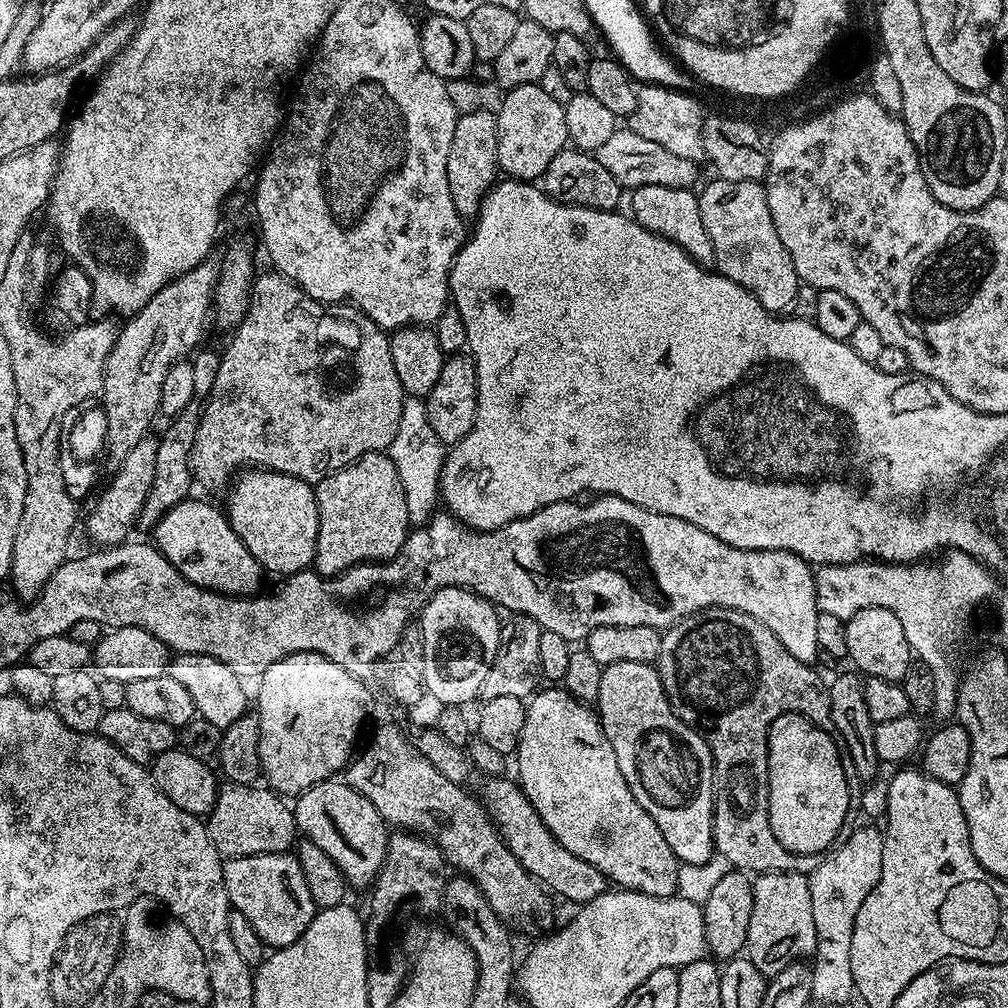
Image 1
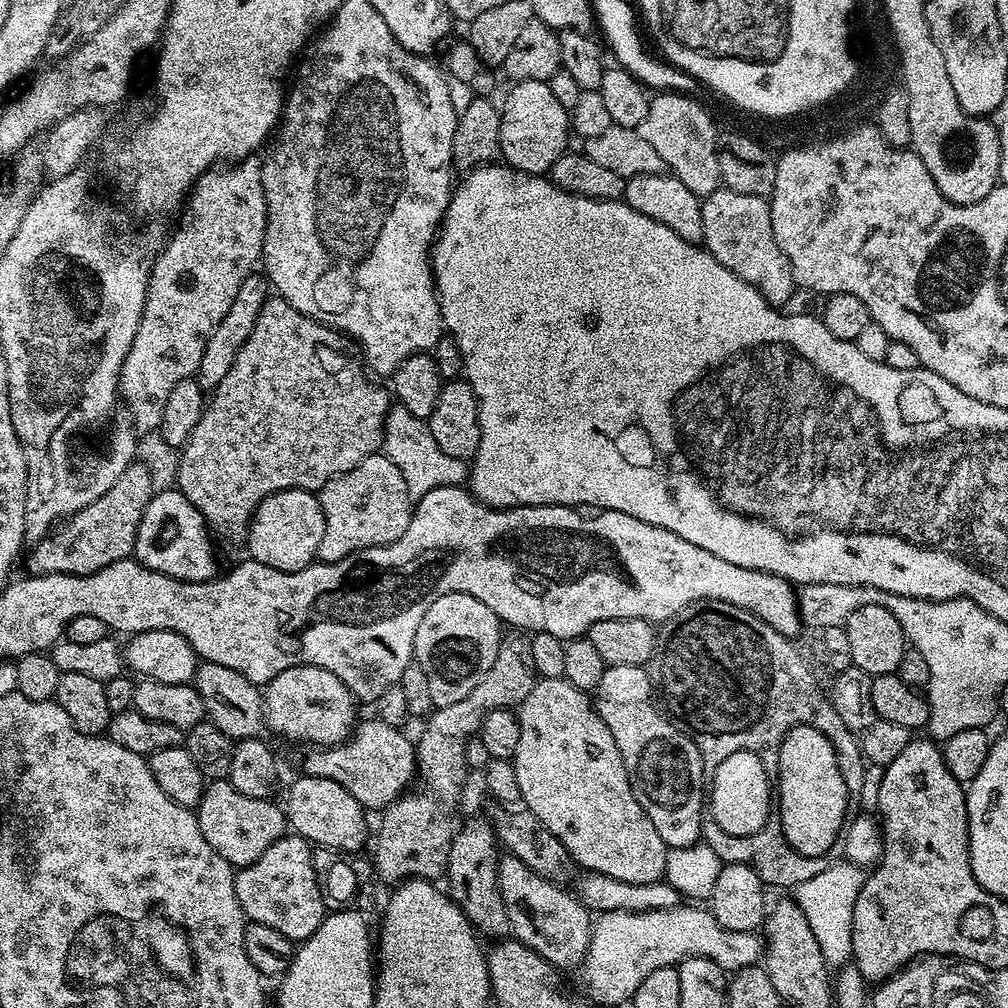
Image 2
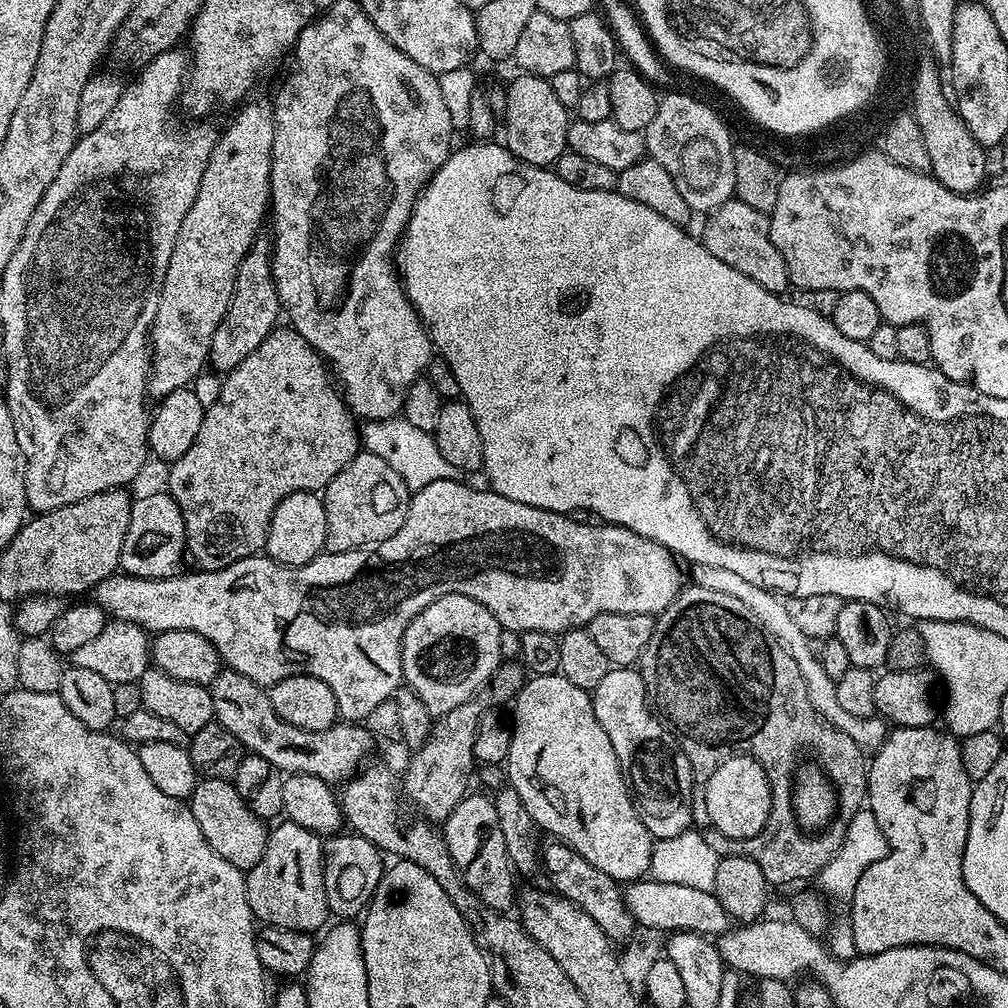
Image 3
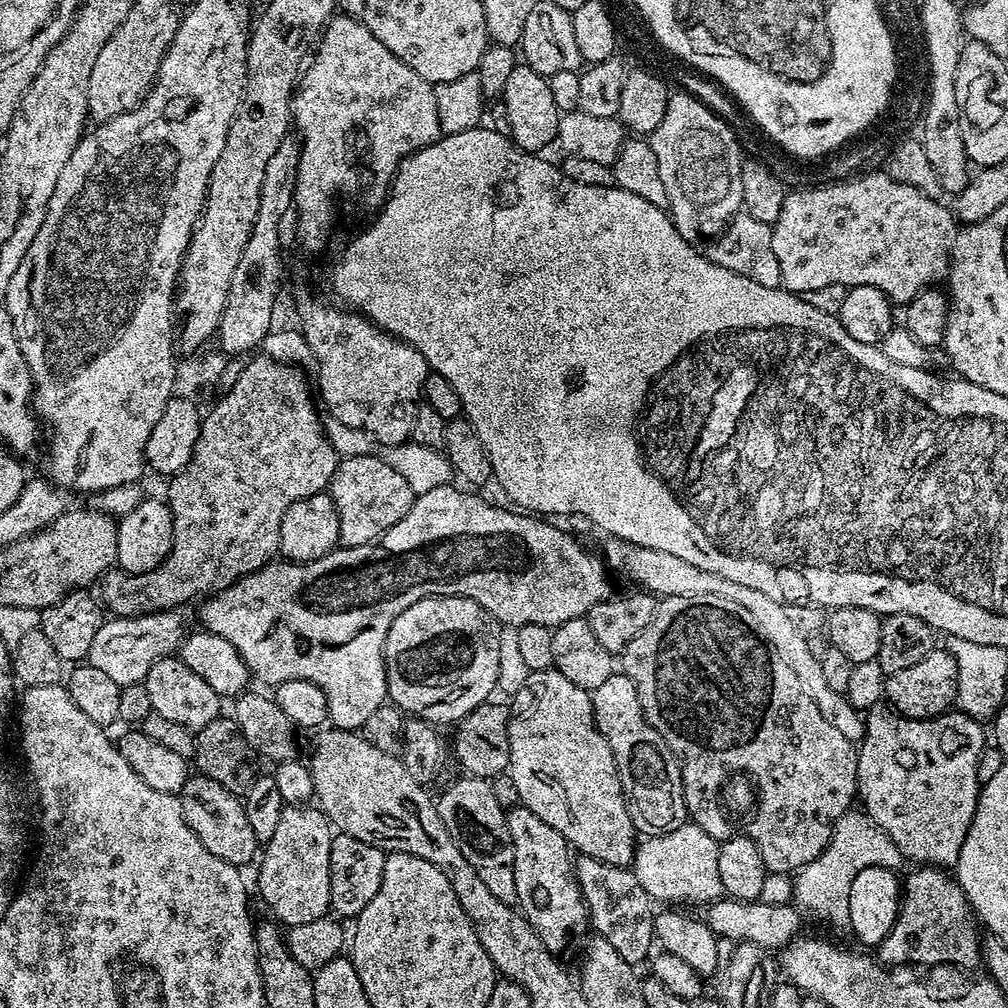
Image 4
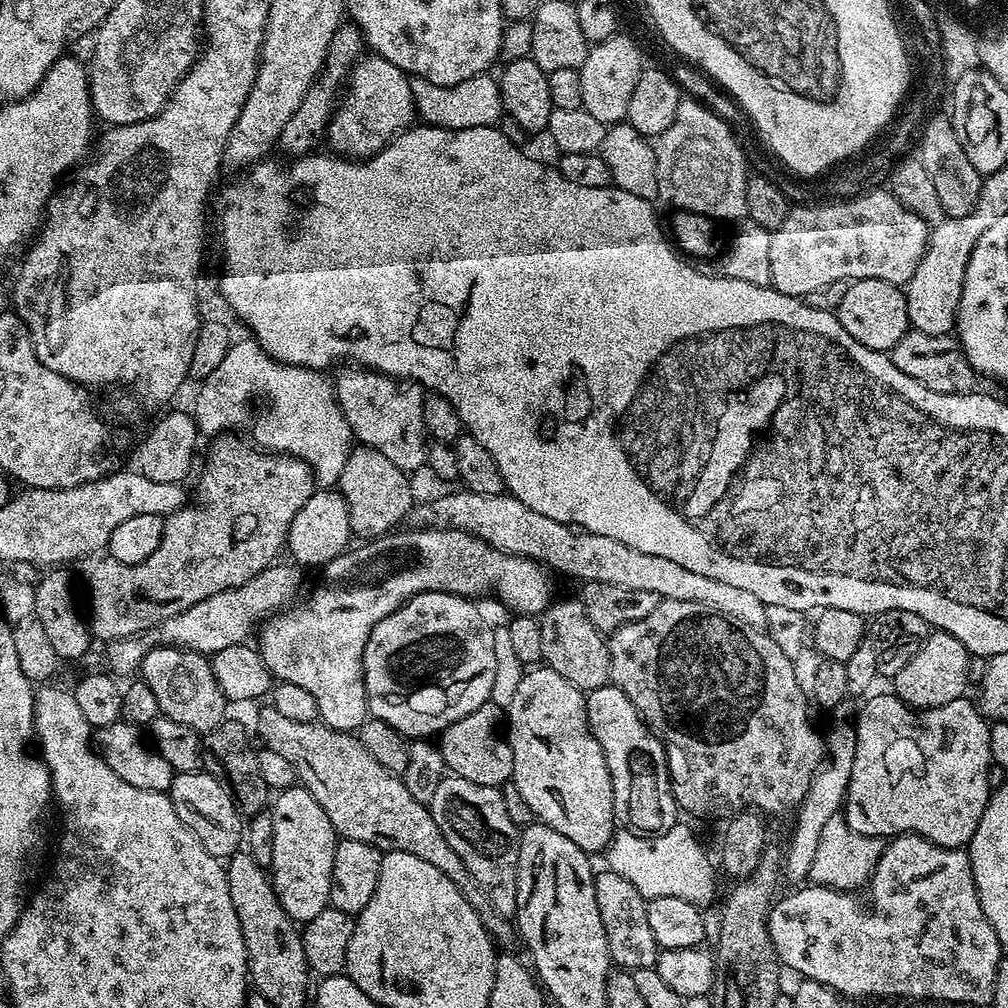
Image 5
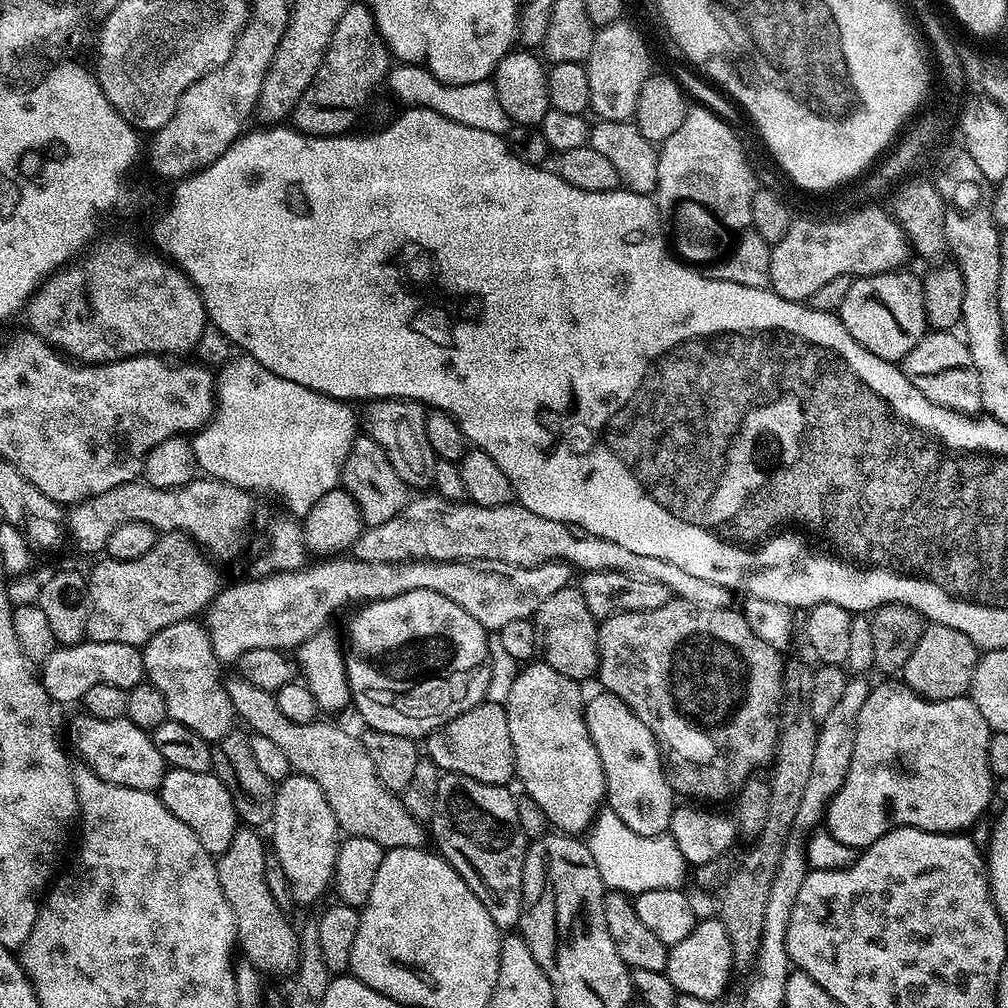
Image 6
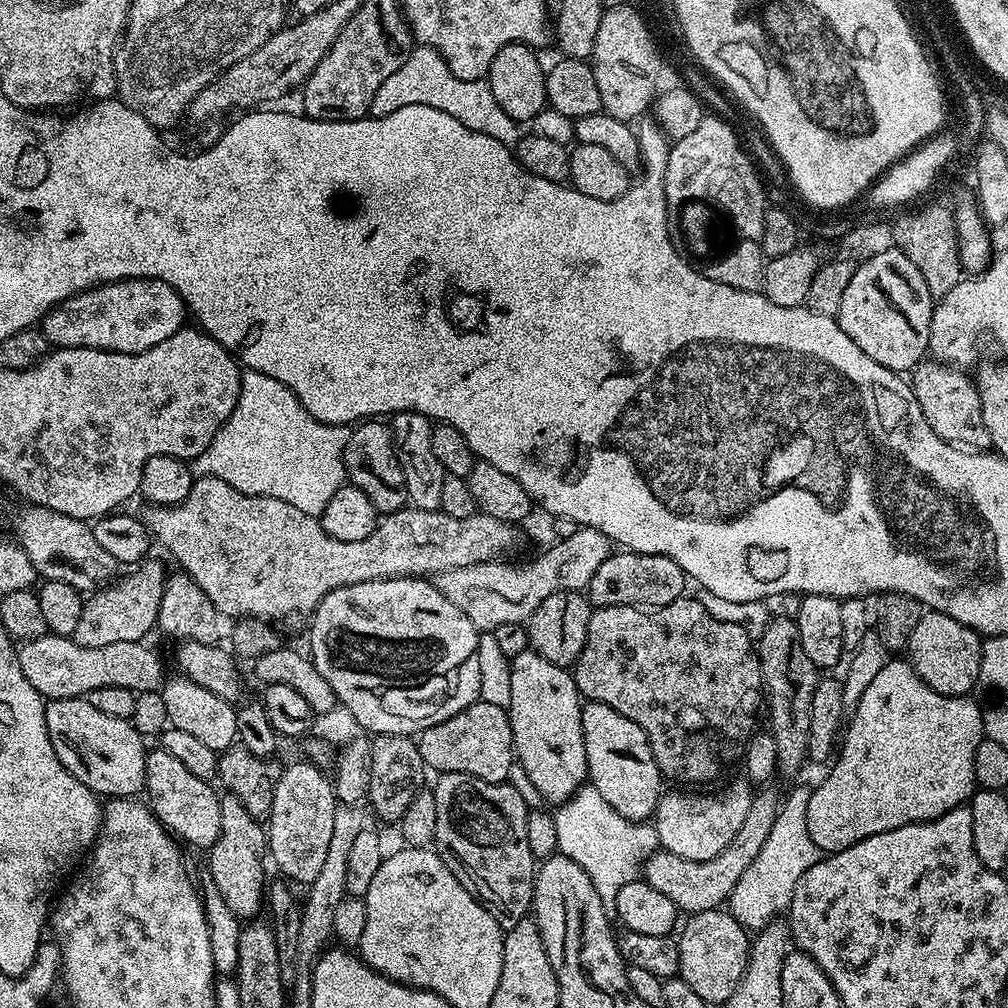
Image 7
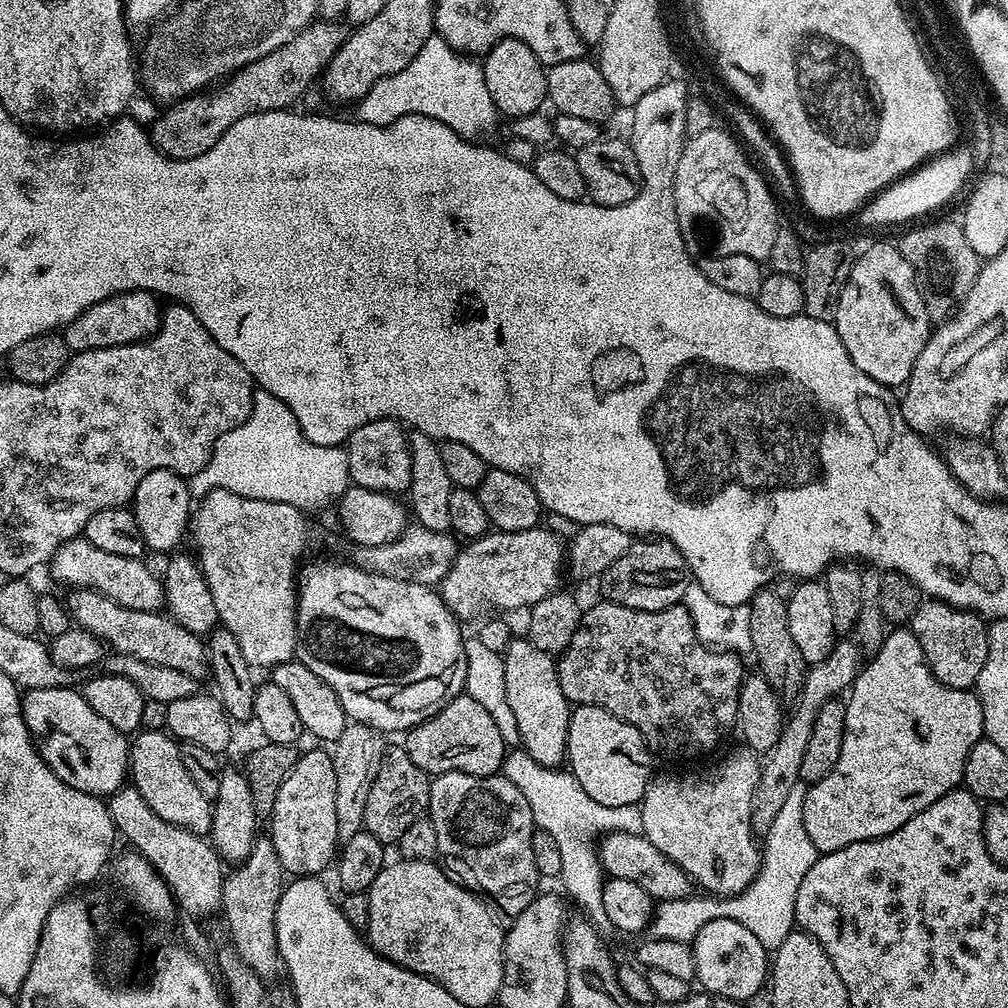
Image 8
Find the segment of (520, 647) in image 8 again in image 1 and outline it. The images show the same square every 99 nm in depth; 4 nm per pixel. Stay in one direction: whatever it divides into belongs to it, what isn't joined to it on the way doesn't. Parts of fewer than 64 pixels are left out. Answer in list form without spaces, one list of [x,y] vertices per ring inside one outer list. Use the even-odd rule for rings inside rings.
[[[560,686],[541,687],[527,701],[524,710],[522,734],[514,753],[517,772],[515,775],[518,777],[519,786],[524,792],[526,799],[534,806],[534,810],[538,810],[542,822],[546,822],[550,834],[554,834],[556,841],[562,846],[566,846],[566,850],[570,850],[570,854],[574,854],[582,862],[590,862],[590,866],[602,870],[602,874],[608,877],[613,885],[630,892],[650,894],[654,898],[667,898],[668,896],[677,895],[678,870],[681,863],[676,859],[674,850],[670,850],[670,842],[666,842],[666,838],[662,838],[662,830],[658,830],[658,822],[654,822],[654,818],[650,818],[650,814],[646,814],[646,810],[642,810],[638,798],[634,798],[626,778],[622,778],[622,770],[618,770],[618,758],[614,758],[614,746],[610,746],[610,738],[606,738],[604,728],[600,724],[599,715],[593,709],[591,712],[588,708],[591,707],[585,701],[574,699],[569,692],[564,691],[563,687]]]

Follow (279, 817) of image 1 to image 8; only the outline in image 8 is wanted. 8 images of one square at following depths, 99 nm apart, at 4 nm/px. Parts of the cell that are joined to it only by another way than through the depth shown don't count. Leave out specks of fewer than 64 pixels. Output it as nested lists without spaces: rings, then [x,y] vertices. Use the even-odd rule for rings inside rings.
[[[137,731],[130,744],[128,770],[131,787],[146,798],[146,806],[150,806],[150,810],[154,810],[162,822],[182,826],[182,830],[190,830],[202,837],[211,833],[212,801],[202,794],[202,790],[198,790],[194,778],[190,778],[186,766],[182,766],[180,744],[167,731]]]

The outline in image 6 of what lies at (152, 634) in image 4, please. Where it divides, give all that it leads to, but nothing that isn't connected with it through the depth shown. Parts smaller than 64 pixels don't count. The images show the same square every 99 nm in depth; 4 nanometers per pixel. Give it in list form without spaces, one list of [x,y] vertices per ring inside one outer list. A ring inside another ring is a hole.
[[[326,558],[294,572],[259,575],[258,580],[221,587],[206,609],[212,649],[221,662],[239,661],[246,650],[299,649],[344,603],[394,598],[410,590],[434,590],[462,606],[483,628],[499,630],[509,622],[535,617],[538,606],[573,583],[572,565],[551,560],[542,566],[510,566],[493,560],[399,560],[366,562],[355,558]],[[348,559],[348,560],[344,560]]]

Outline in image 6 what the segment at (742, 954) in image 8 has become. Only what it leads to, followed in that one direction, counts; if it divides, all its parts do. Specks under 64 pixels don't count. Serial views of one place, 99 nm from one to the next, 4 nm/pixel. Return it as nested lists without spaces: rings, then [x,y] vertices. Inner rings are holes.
[[[712,918],[701,919],[696,923],[694,930],[690,930],[690,934],[682,938],[682,942],[669,947],[666,972],[674,990],[681,996],[691,994],[693,998],[719,1001],[729,991],[728,979],[731,978],[732,972],[734,973],[730,934],[726,934],[723,922],[719,918]]]

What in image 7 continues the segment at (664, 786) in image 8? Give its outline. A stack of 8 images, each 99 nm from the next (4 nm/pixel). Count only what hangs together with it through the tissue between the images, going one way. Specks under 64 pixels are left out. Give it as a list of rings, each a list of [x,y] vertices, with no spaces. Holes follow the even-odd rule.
[[[747,779],[733,782],[721,792],[704,792],[708,790],[684,790],[688,792],[665,791],[660,797],[654,813],[654,825],[657,830],[659,847],[666,852],[678,854],[678,858],[705,860],[722,854],[726,846],[738,834],[746,814],[750,811],[750,802],[754,788]]]

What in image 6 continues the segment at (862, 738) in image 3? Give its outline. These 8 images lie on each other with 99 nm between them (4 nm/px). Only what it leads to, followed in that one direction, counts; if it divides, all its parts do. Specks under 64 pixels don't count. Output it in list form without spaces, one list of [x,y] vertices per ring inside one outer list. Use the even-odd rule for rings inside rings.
[[[429,494],[409,499],[408,505],[390,522],[382,522],[373,528],[365,527],[350,549],[357,560],[366,562],[398,562],[399,560],[493,560],[510,562],[510,566],[542,566],[551,560],[563,560],[581,573],[596,570],[614,570],[642,582],[662,582],[673,597],[702,606],[702,610],[727,608],[733,603],[733,593],[718,586],[718,582],[706,582],[706,578],[694,578],[686,570],[674,566],[674,562],[662,562],[662,558],[650,558],[646,554],[634,554],[618,542],[606,538],[577,534],[569,525],[542,518],[526,510],[519,502],[506,506],[478,506],[471,502],[444,500]]]

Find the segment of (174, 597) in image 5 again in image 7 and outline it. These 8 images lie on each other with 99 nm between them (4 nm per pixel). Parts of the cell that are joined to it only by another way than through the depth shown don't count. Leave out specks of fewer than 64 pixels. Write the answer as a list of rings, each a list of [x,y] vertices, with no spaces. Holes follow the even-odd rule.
[[[148,558],[133,567],[129,576],[121,575],[111,586],[105,586],[89,595],[84,602],[78,630],[71,639],[78,646],[111,646],[113,642],[143,641],[151,628],[157,627],[166,571],[158,561]]]

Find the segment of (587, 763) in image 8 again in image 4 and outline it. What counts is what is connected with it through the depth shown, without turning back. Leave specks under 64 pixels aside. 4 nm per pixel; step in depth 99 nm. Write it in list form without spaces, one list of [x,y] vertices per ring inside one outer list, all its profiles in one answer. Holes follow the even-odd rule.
[[[613,674],[590,695],[596,725],[614,754],[628,812],[637,833],[647,838],[670,834],[670,830],[681,828],[688,820],[688,811],[682,794],[680,764],[670,746],[666,746],[662,734],[658,734],[644,717],[634,682],[626,675]]]

